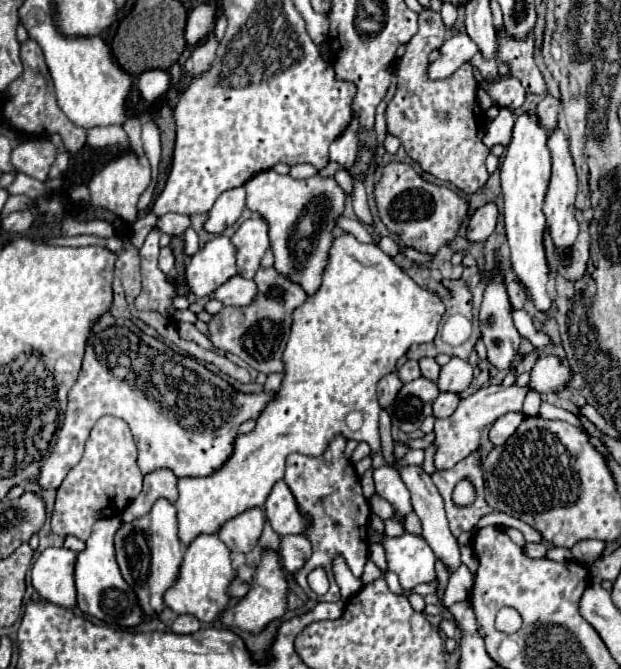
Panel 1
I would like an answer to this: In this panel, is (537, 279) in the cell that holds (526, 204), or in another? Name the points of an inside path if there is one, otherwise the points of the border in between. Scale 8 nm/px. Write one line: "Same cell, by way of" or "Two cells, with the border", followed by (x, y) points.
Same cell, by way of (528, 240)

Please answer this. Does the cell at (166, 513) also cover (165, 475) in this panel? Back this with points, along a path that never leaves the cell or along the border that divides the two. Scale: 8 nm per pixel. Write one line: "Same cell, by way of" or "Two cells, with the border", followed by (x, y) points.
Two cells, with the border (128, 522), (135, 521), (138, 517), (143, 517), (146, 513), (149, 513), (152, 505), (155, 505), (156, 499), (165, 498), (165, 500), (175, 504)

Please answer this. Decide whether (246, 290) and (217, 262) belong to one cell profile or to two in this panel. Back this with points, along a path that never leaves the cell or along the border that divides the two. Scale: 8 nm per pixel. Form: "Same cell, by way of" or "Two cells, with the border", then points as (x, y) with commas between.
Two cells, with the border (211, 297), (215, 290), (220, 288), (220, 285), (223, 285), (228, 279), (235, 277), (237, 274)

